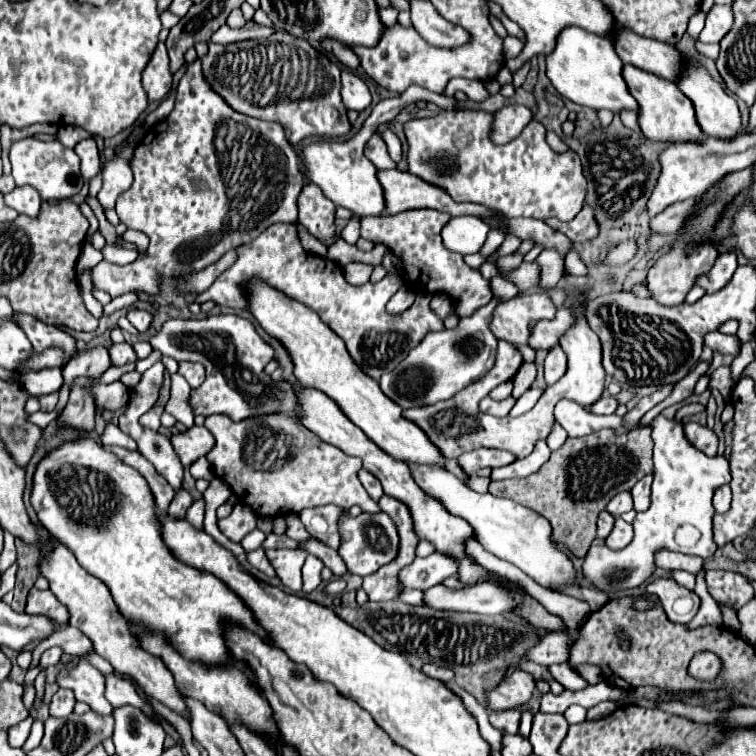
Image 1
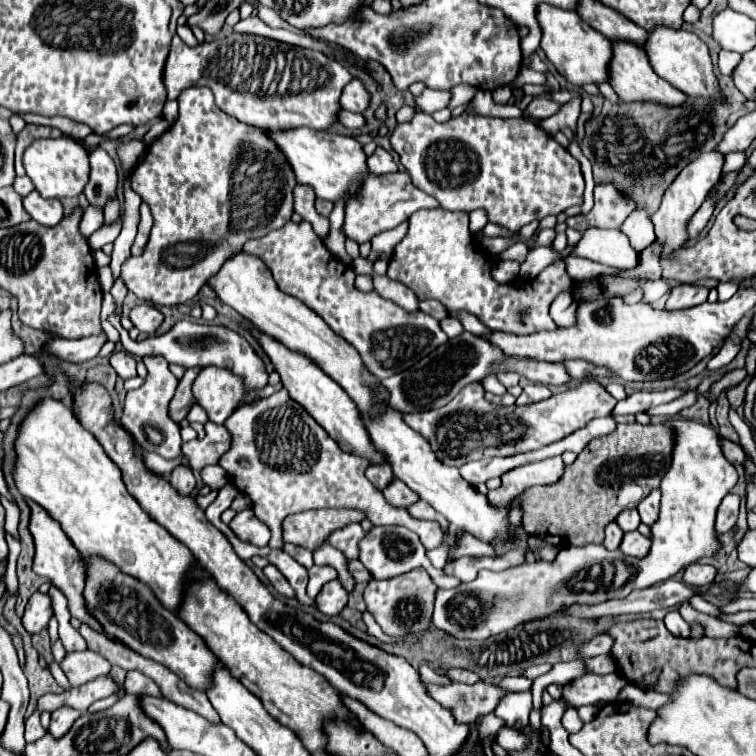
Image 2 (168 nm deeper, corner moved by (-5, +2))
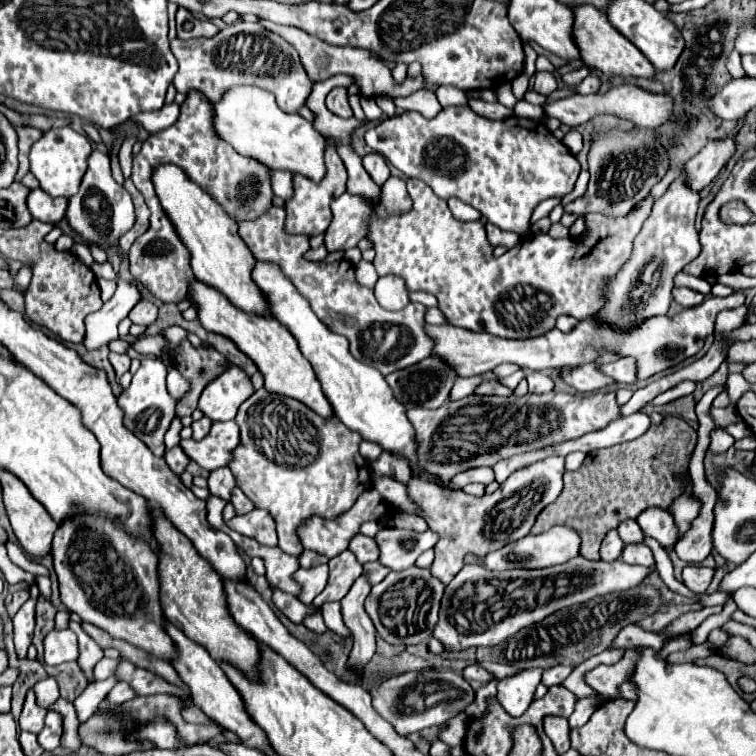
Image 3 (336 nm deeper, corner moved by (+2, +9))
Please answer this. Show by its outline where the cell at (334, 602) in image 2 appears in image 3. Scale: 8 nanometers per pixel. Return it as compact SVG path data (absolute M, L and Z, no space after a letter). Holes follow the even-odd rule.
M327 603L327 605L321 607L321 611L323 611L325 625L327 625L333 633L337 633L337 635L343 637L343 639L351 637L351 631L349 631L349 629L345 627L345 623L343 623L343 617L341 617L341 605L339 605L339 603Z

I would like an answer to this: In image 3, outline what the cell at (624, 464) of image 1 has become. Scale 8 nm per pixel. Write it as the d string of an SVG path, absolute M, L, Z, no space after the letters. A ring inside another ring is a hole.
M665 417L661 425L651 425L645 435L633 441L589 453L581 469L565 471L563 493L539 513L531 533L545 533L553 525L573 527L581 535L581 555L589 561L599 561L601 541L611 529L617 529L619 523L627 519L637 519L649 507L669 511L671 503L683 495L683 483L685 475L689 475L689 459L695 445L695 429L683 419Z

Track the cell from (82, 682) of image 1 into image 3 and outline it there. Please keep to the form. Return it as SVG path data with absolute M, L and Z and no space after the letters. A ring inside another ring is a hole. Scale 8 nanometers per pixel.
M71 629L49 631L43 639L43 645L45 645L45 663L47 665L77 661L77 657L79 657L77 635Z

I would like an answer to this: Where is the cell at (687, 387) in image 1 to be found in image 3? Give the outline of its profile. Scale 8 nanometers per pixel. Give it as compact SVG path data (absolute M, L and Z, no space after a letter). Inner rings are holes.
M737 307L737 309L729 309L729 311L721 311L717 315L717 323L715 323L715 333L725 333L731 329L737 329L745 323L747 317L747 307Z

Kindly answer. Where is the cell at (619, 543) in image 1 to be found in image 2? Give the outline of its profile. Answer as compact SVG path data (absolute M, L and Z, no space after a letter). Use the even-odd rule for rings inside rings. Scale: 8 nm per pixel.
M638 530L626 532L624 538L622 538L622 544L620 544L620 550L624 554L636 556L636 558L640 558L642 554L646 554L648 548L650 548L650 540L646 536L642 536Z

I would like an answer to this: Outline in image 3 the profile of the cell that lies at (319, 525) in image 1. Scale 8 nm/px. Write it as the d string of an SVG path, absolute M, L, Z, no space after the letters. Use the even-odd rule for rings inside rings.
M357 535L349 543L349 549L355 553L355 557L359 559L359 563L369 563L369 561L377 561L379 559L379 547L377 547L375 539L371 539L371 537Z

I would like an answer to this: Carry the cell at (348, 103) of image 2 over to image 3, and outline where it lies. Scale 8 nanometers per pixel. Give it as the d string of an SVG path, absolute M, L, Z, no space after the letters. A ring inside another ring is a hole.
M335 87L331 89L331 93L327 95L327 109L343 119L349 119L353 117L353 111L349 107L349 101L347 101L347 89L345 87Z

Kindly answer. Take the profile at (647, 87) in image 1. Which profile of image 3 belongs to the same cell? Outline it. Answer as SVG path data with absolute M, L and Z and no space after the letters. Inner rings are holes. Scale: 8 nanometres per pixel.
M579 5L573 7L573 39L579 49L581 61L589 67L595 67L597 71L619 77L619 75L633 75L633 77L651 77L655 75L655 69L651 67L649 59L625 37L621 35L609 21L605 11L593 7L593 5Z

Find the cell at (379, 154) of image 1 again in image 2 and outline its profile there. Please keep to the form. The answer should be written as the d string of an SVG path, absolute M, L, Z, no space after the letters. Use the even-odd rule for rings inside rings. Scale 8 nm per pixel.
M376 148L376 152L368 158L368 168L370 168L370 174L390 174L390 172L396 172L396 164L394 164L394 158L390 152L386 152L384 148Z

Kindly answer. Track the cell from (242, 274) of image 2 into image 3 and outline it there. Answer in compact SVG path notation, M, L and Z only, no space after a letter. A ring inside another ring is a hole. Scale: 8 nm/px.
M177 165L155 167L151 173L151 181L163 211L167 211L165 215L173 223L179 239L191 255L189 263L195 277L211 287L217 287L235 307L247 313L253 311L269 315L269 305L265 303L267 299L251 279L255 257L239 237L237 223L223 211L223 207L207 191L193 183L185 171L179 171Z

